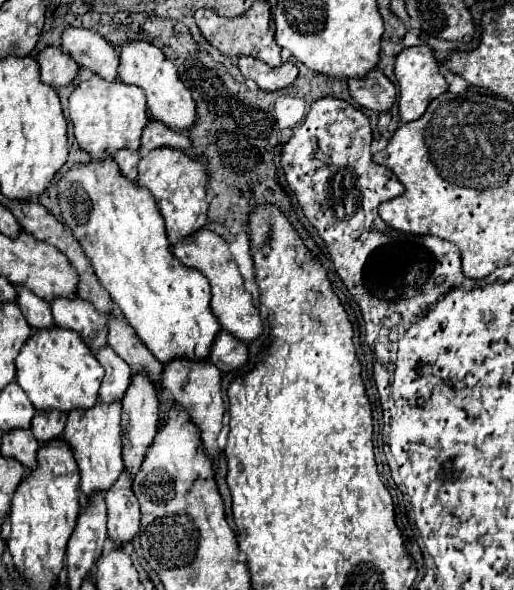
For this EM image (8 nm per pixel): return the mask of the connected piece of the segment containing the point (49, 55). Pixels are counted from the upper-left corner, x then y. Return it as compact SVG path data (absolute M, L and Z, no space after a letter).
M58 48L40 50L36 62L40 64L40 80L52 88L68 86L78 74L78 64Z

